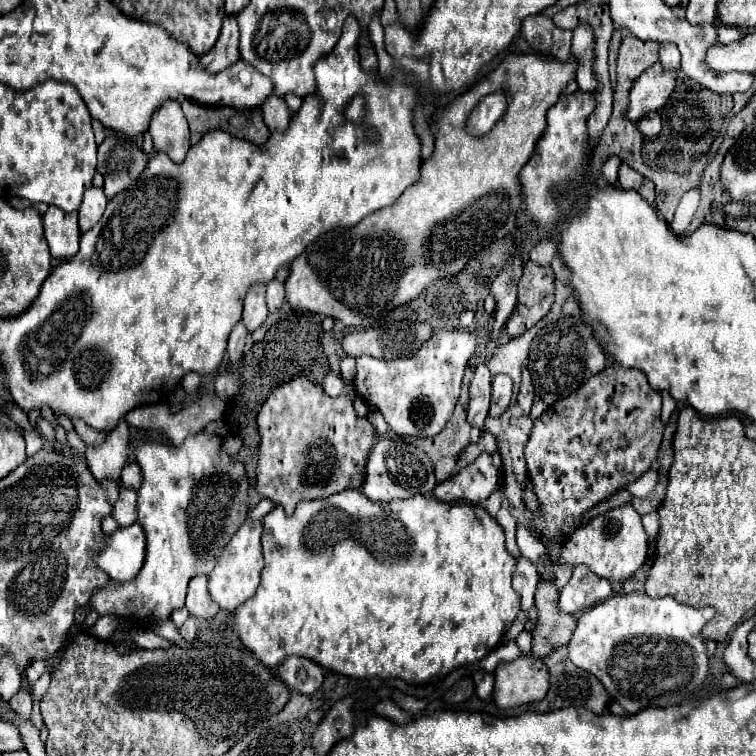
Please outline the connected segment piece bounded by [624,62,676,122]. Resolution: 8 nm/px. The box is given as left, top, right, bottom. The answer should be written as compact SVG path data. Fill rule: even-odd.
M656 62L652 68L644 70L634 82L624 118L628 118L630 122L638 122L640 118L644 118L644 114L662 108L670 98L674 86L676 72L666 72L662 70L660 62Z

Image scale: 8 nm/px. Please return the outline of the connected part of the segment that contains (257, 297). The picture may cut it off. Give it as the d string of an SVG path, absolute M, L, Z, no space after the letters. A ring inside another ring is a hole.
M254 284L246 298L244 298L244 314L242 314L242 322L248 328L248 332L254 332L258 326L262 326L268 318L268 310L266 310L266 286L262 284Z

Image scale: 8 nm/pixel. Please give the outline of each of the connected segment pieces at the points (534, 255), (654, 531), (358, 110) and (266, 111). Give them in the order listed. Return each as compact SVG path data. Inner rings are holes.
M546 238L546 240L540 240L532 250L530 250L530 260L538 266L550 266L554 256L558 254L558 248L556 248L556 242L554 238Z
M650 512L642 516L642 523L644 526L644 530L646 530L646 534L648 534L648 538L650 540L654 540L656 536L658 536L659 531L659 516L656 512Z
M354 96L354 100L350 102L350 106L346 108L346 116L352 120L352 122L360 122L362 114L364 114L364 100L360 96Z
M276 94L266 98L266 102L262 104L262 114L264 114L264 122L270 130L284 130L290 122L290 110L288 110L286 102Z

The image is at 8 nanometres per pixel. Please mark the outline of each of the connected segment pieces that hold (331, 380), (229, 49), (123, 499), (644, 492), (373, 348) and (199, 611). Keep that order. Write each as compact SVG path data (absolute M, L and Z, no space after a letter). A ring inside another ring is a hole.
M330 371L324 379L323 387L325 393L330 397L337 397L342 394L356 395L354 386L351 385L350 387L350 385L346 384L339 375L334 374L332 371Z
M224 18L218 42L214 44L214 48L210 52L206 52L204 56L200 56L198 64L208 74L218 74L218 72L226 70L228 66L232 66L236 60L240 60L236 18Z
M120 488L120 496L112 510L112 518L120 526L130 526L136 522L136 492L134 490Z
M648 470L648 472L644 472L640 478L636 478L634 482L630 482L630 484L626 486L626 490L628 490L632 496L636 496L636 498L646 498L646 496L654 490L656 480L658 480L658 474L656 474L654 470Z
M372 328L366 332L354 332L344 338L344 352L348 356L374 356L374 358L384 358L384 346L382 346L382 330Z
M196 576L188 584L188 596L186 596L186 608L190 616L200 620L210 620L218 614L218 604L208 594L208 576Z

